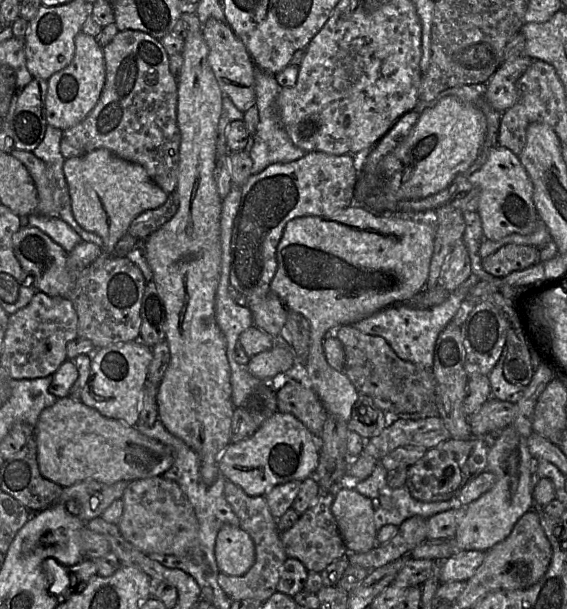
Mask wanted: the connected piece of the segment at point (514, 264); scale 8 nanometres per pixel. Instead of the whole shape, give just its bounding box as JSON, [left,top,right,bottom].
[482,244,540,277]

